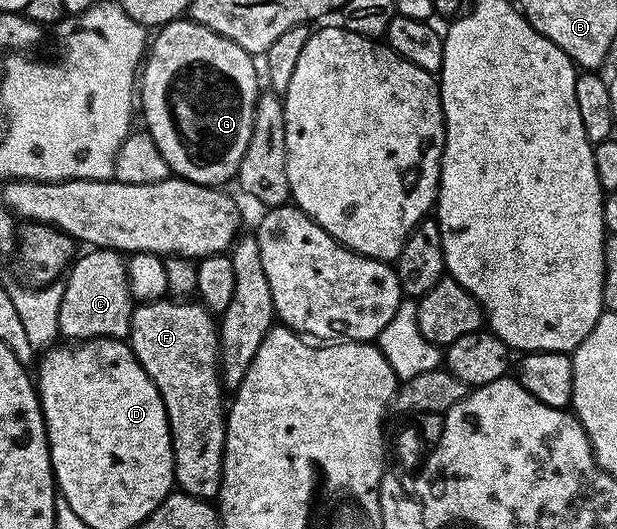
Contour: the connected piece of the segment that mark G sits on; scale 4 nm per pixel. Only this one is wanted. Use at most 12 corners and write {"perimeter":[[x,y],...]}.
{"perimeter":[[188,18],[148,45],[139,112],[174,177],[225,186],[258,65]]}

